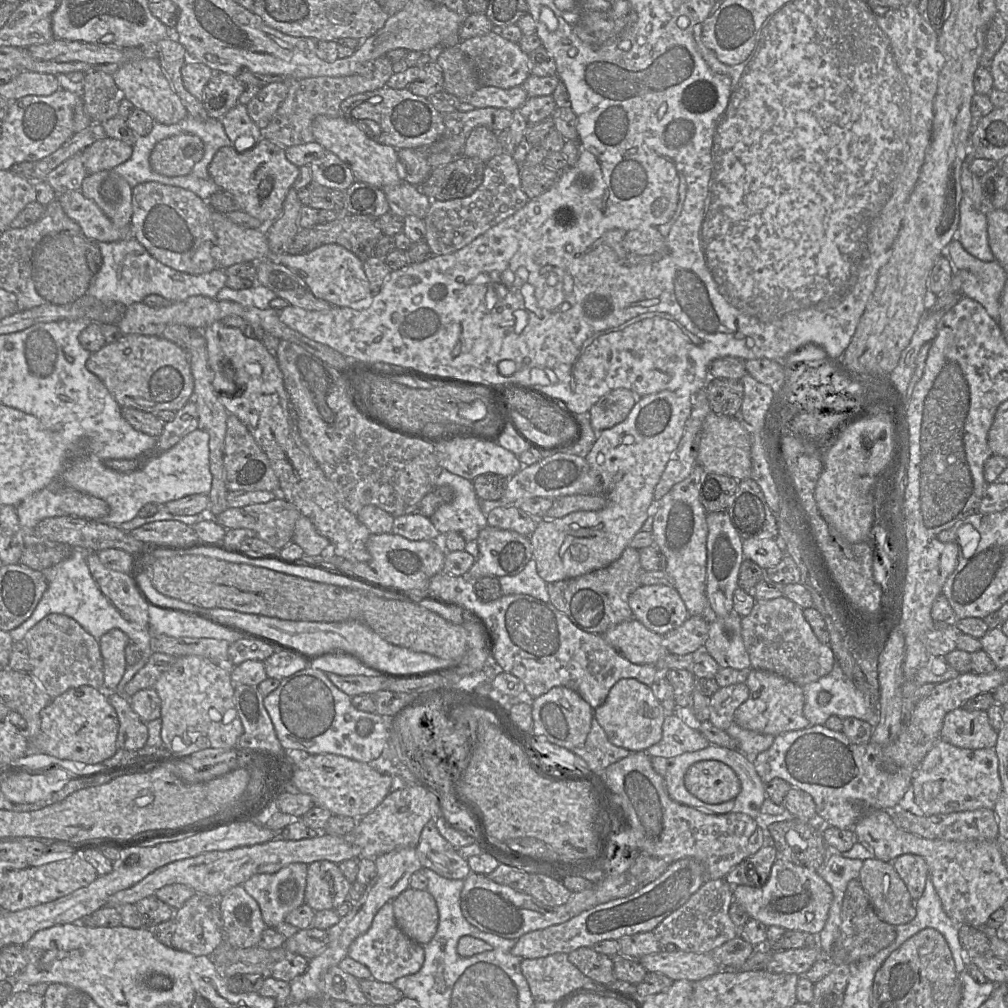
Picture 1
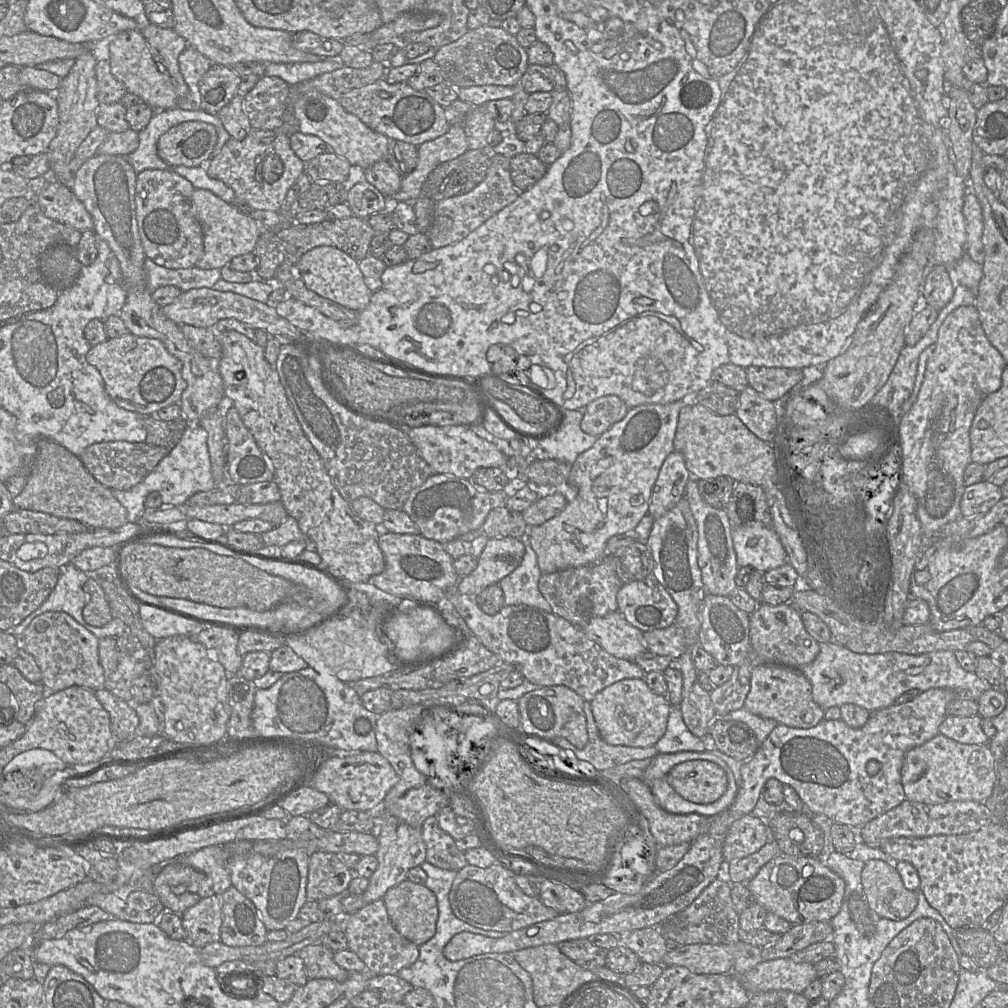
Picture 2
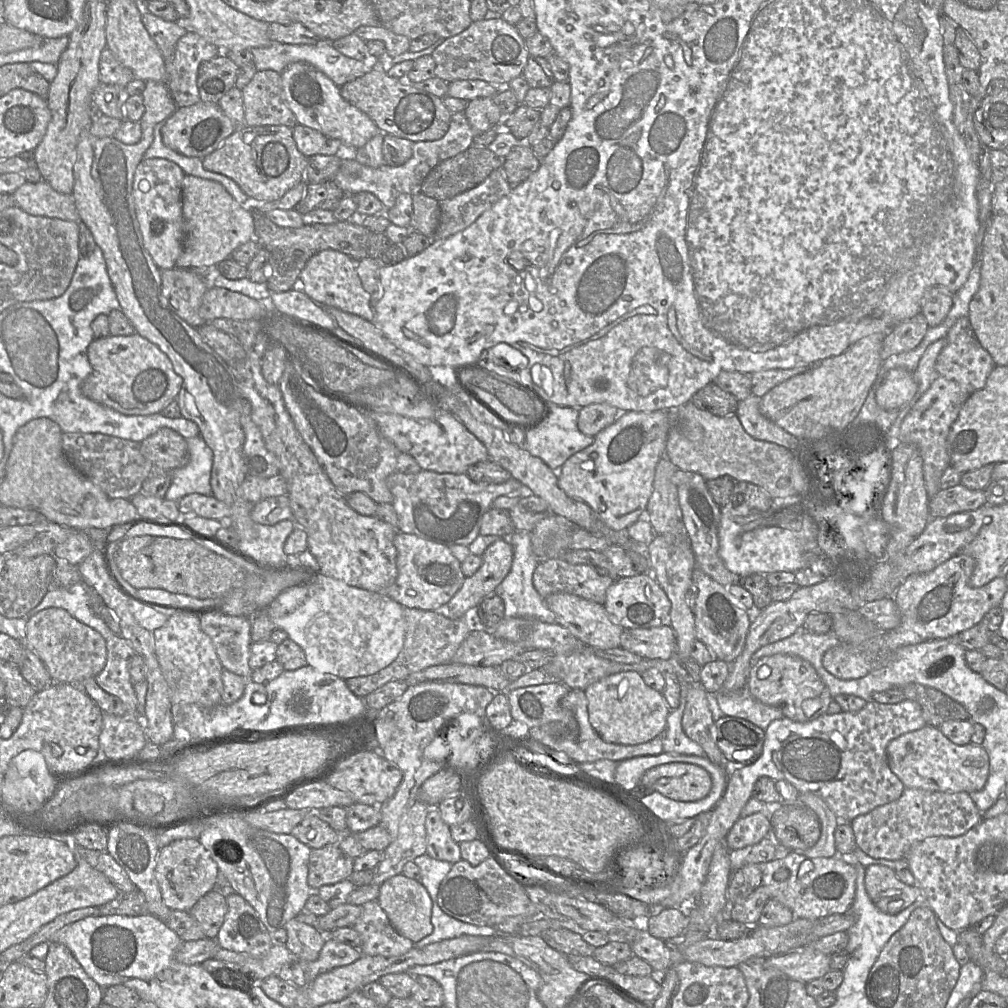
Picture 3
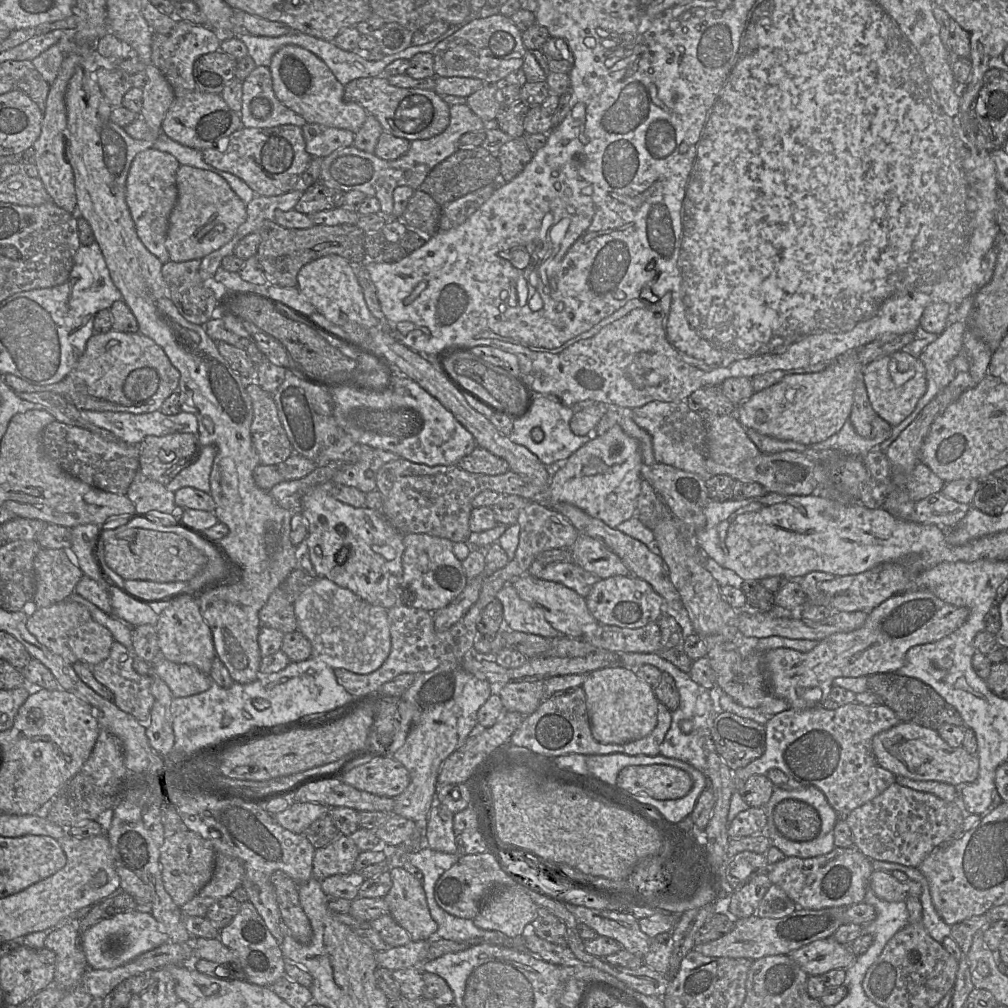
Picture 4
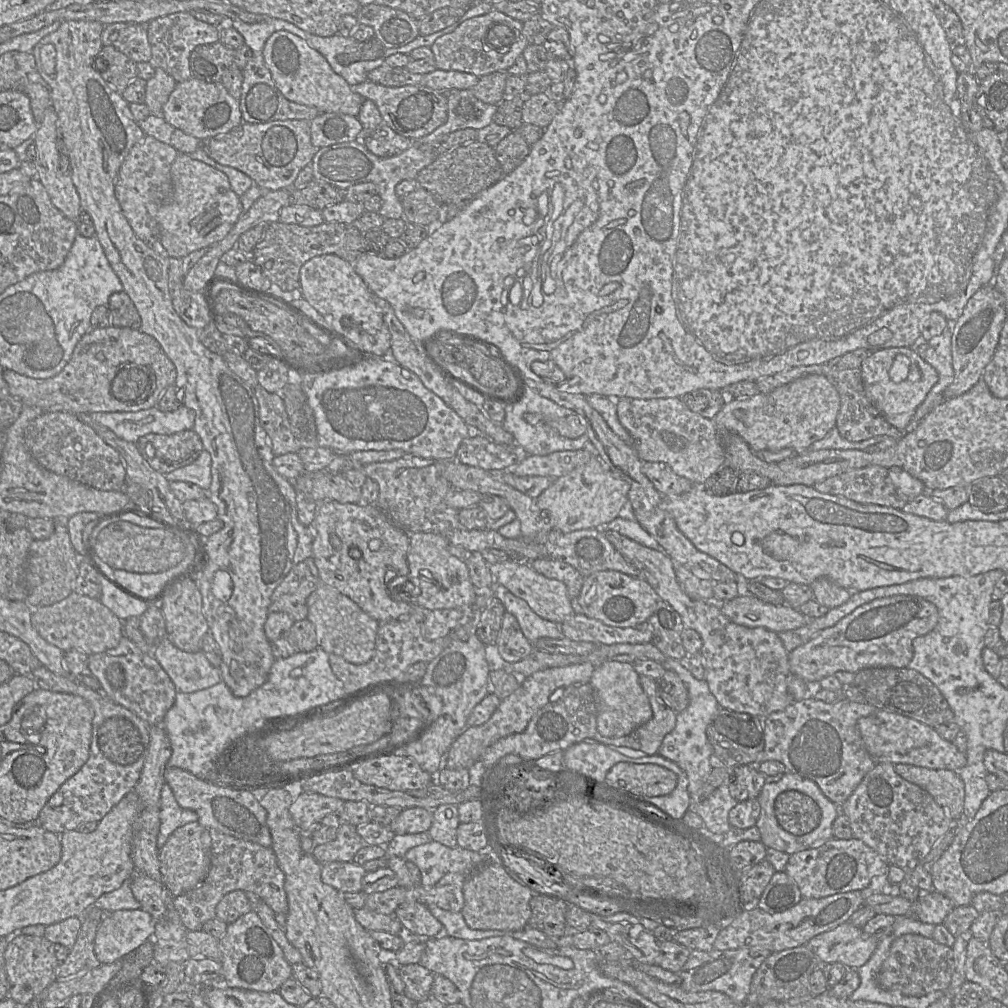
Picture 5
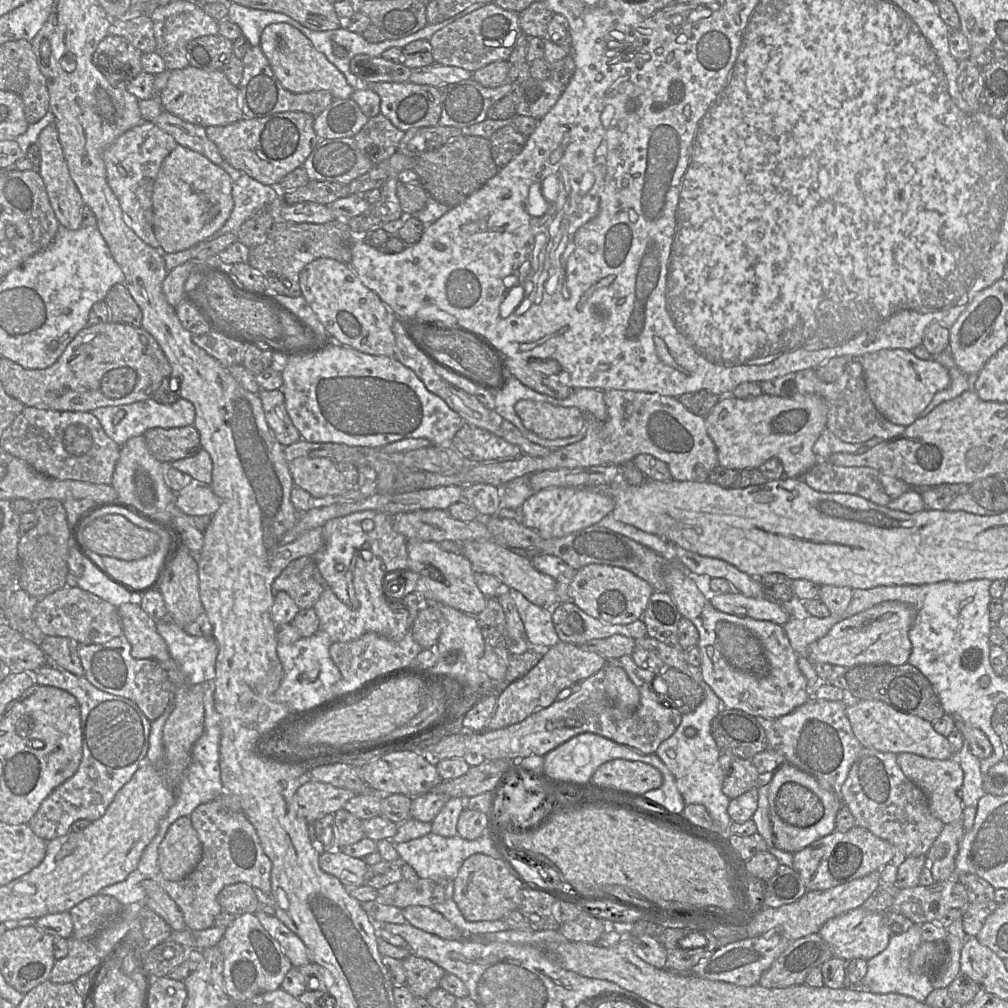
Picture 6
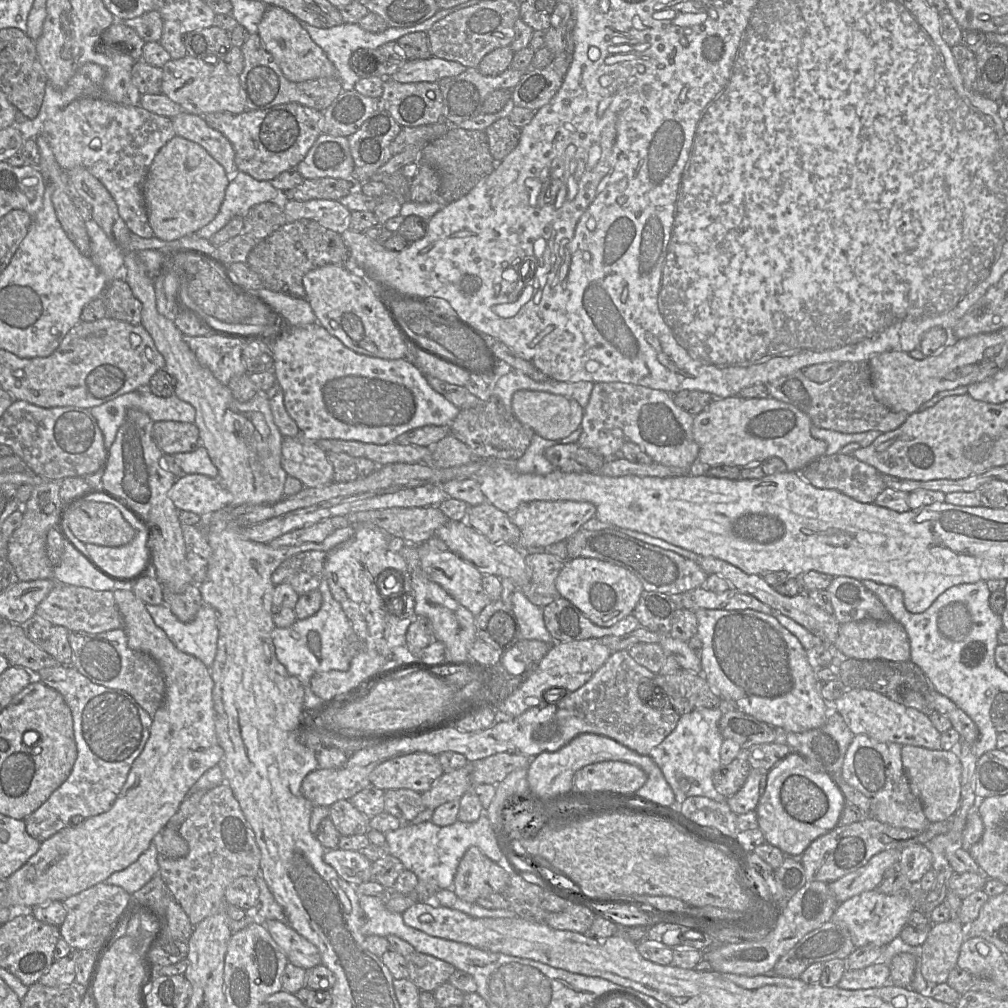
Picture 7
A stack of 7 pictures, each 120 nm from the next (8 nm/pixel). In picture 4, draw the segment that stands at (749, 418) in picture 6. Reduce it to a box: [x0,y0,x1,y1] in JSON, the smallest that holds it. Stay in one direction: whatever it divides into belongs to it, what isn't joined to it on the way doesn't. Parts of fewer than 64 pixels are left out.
[735,350,862,446]

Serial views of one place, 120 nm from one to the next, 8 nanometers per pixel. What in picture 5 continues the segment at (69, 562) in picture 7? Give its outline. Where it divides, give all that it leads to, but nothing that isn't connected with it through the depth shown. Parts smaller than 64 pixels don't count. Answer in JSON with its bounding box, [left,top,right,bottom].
[99,574,147,620]

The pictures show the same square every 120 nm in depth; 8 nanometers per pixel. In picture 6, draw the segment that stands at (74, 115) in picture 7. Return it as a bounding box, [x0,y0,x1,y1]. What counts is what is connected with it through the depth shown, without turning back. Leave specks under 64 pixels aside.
[103,120,178,249]

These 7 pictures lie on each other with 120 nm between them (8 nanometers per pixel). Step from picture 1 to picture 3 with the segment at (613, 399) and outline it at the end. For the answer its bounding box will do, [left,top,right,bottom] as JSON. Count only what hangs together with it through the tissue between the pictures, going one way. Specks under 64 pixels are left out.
[577,403,620,437]

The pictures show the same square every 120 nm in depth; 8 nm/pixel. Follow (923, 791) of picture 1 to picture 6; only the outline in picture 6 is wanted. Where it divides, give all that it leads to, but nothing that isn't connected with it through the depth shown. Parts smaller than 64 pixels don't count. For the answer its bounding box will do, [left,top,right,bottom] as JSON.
[846,700,953,760]

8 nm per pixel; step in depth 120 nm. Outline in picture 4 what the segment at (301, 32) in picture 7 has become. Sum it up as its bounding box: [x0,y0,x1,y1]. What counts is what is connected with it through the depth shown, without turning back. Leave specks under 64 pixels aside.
[269,45,368,132]

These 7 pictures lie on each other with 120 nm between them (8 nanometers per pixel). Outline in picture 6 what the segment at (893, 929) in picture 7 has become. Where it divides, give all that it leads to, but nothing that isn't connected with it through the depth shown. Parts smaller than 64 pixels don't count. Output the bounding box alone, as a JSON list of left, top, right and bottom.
[818,907,892,960]

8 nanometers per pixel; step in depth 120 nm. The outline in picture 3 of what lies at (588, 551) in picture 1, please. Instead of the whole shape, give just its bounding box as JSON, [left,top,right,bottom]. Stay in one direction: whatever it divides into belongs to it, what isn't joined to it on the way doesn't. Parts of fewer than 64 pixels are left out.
[558,410,675,531]

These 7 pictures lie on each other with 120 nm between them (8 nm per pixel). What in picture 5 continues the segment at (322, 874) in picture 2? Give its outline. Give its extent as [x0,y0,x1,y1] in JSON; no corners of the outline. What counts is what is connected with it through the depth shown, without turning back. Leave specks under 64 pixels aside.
[311,822,364,865]

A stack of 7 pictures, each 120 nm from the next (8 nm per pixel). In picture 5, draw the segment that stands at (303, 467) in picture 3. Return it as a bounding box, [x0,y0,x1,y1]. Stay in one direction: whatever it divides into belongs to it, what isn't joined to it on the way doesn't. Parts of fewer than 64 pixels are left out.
[312,500,412,623]

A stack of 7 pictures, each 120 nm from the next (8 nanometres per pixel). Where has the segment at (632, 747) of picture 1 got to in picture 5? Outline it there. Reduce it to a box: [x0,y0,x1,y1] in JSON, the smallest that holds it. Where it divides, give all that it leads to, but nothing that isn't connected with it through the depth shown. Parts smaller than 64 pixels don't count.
[589,661,652,738]

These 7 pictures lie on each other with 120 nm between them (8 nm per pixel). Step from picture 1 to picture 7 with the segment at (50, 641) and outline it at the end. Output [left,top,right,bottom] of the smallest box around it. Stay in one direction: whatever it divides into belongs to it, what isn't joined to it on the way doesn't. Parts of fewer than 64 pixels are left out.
[36,584,123,634]

